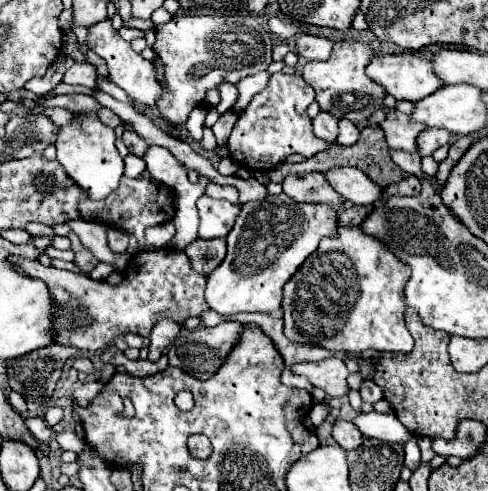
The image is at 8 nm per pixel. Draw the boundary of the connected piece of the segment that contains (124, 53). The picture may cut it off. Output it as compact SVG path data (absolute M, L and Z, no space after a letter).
M110 20L98 22L98 24L94 24L90 28L88 46L90 46L92 52L96 52L100 58L106 60L108 70L110 70L110 76L108 78L128 94L128 98L134 102L134 110L138 114L146 114L146 110L150 110L156 118L162 118L162 114L156 108L156 100L162 94L162 86L156 80L156 68L154 68L154 62L152 60L146 60L140 54L136 54L130 48L130 42L122 40L122 36L112 28L112 22Z

